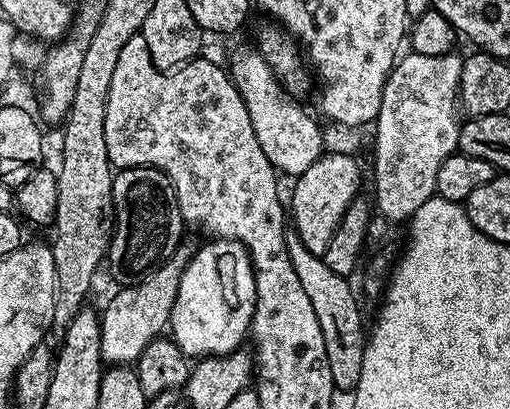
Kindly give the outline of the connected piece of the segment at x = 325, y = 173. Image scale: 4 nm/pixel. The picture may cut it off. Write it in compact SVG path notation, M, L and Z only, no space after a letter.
M322 153L321 159L311 164L295 178L293 186L293 210L291 206L291 226L303 240L307 252L325 255L331 244L331 236L339 228L343 214L347 212L354 198L358 197L361 186L361 166L349 154Z

